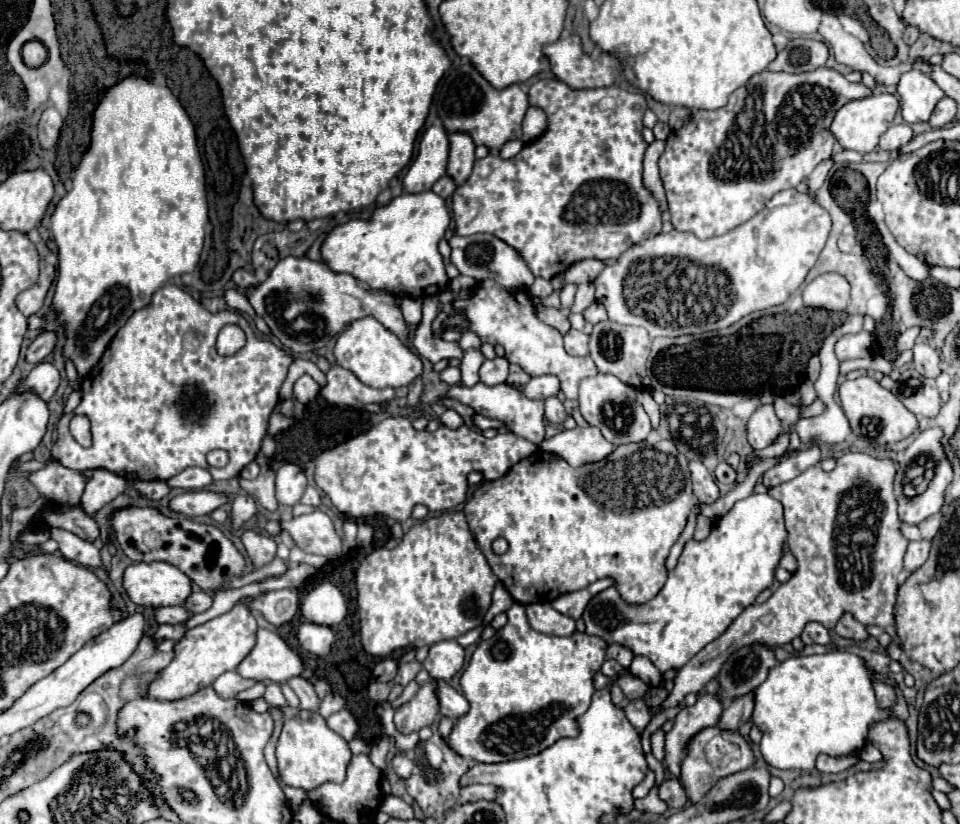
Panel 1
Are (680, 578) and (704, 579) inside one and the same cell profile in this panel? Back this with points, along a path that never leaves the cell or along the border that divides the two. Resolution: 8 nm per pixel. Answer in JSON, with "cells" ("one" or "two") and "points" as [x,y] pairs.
{"cells":"one","points":[[692,577]]}

